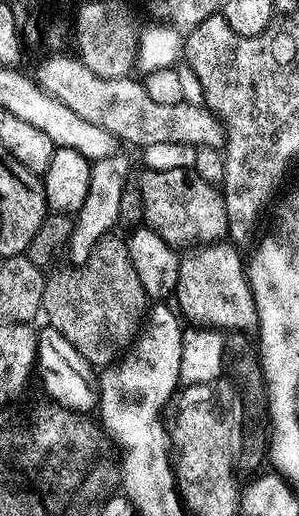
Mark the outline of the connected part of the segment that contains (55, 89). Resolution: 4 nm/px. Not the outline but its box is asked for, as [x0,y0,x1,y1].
[33,56,228,151]

